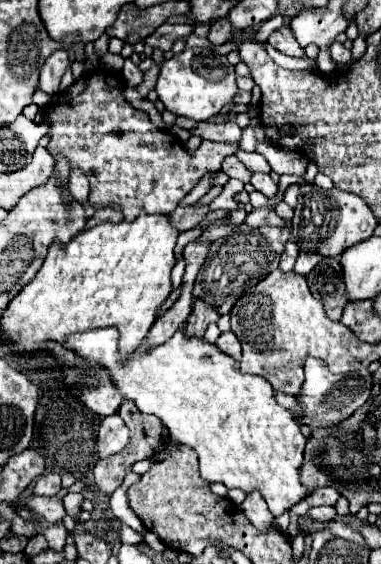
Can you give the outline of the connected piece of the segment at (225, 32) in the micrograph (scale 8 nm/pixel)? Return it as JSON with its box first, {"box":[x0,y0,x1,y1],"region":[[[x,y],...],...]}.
{"box":[207,18,233,46],"region":[[[221,18],[221,20],[217,20],[217,22],[211,24],[207,40],[211,42],[211,46],[221,46],[221,44],[225,44],[225,42],[231,40],[231,34],[233,34],[233,28],[231,28],[229,20]]]}

